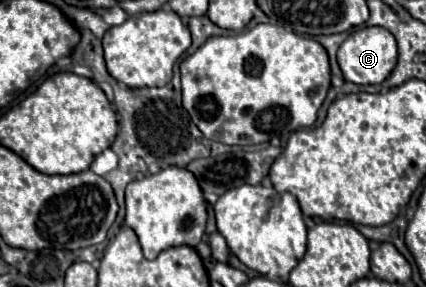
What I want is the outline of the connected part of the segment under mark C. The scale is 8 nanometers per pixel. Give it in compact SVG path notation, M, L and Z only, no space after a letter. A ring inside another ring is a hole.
M365 26L347 36L339 46L337 62L343 72L343 78L355 84L381 84L397 64L397 42L389 30L381 26Z

